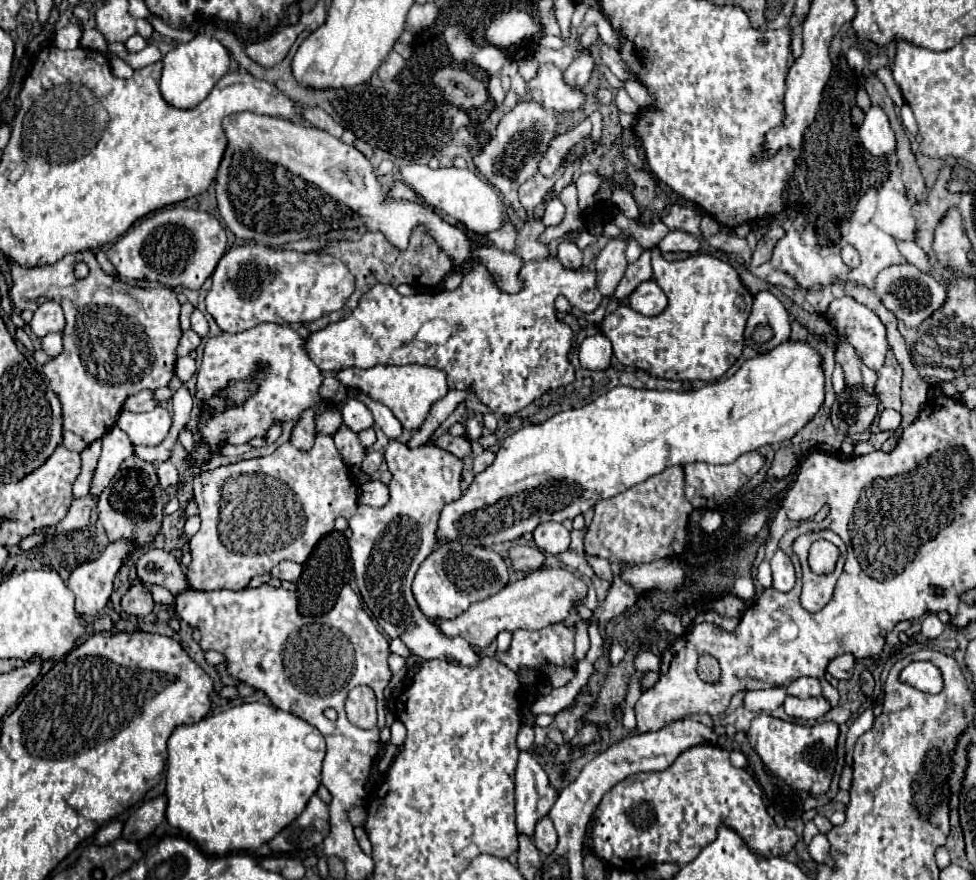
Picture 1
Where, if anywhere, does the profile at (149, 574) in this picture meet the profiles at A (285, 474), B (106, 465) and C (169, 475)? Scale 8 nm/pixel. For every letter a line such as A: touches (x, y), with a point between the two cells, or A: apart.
A: touches (186, 578)
B: apart
C: apart

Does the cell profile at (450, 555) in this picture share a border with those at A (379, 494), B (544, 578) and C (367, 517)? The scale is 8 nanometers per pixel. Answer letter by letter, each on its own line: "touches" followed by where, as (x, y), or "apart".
A: apart
B: touches (472, 605)
C: touches (413, 592)

